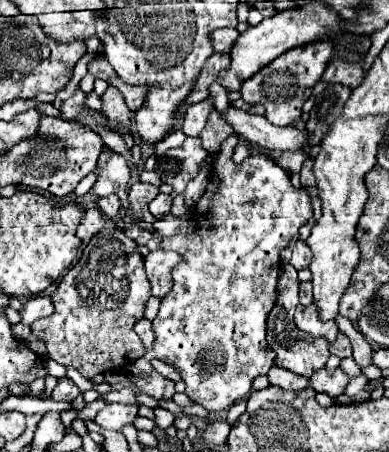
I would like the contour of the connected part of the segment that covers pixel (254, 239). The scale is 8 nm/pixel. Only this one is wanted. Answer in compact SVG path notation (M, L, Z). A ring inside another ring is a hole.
M229 135L213 159L213 175L203 197L195 203L195 231L189 235L163 237L163 251L177 251L183 261L173 269L173 289L163 297L157 319L153 321L155 345L149 357L159 357L175 367L185 381L185 395L209 413L229 409L251 393L253 379L267 375L275 361L275 351L267 345L267 315L277 303L279 253L297 235L299 227L313 217L311 197L305 189L295 189L289 173L283 171L263 151L251 151L239 165L233 163L237 135Z

